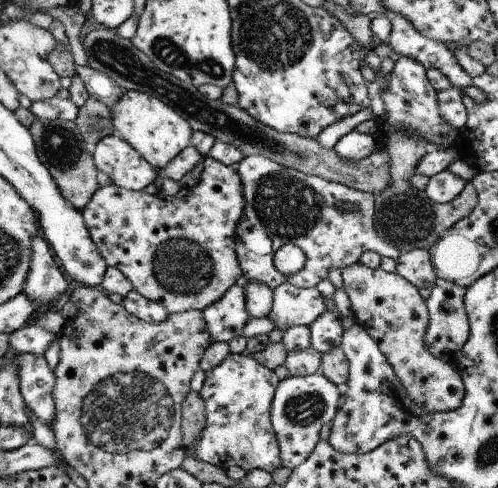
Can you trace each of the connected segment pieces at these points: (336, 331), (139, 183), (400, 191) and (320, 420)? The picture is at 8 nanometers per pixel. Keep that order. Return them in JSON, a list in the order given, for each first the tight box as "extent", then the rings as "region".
[{"extent":[308,311,343,355],"region":[[[326,311],[308,327],[311,334],[311,346],[316,352],[323,355],[341,346],[343,326],[340,317],[336,317],[334,313]]]},{"extent":[92,134,160,191],"region":[[[118,134],[101,138],[92,156],[97,170],[107,174],[116,186],[144,191],[149,184],[160,182],[158,170]]]},{"extent":[373,129,477,254],"region":[[[397,129],[393,135],[386,135],[386,150],[390,161],[390,182],[381,193],[374,195],[373,227],[386,242],[394,245],[401,254],[416,250],[428,249],[439,236],[460,219],[467,217],[477,203],[477,190],[474,183],[468,181],[463,191],[445,204],[437,204],[428,198],[425,190],[415,189],[411,178],[416,173],[417,165],[430,151],[429,142],[415,133],[406,133]]]},{"extent":[270,373,343,470],"region":[[[318,373],[305,377],[287,377],[279,381],[270,405],[270,422],[279,444],[281,466],[290,470],[302,464],[320,440],[320,430],[332,421],[339,409],[343,389]]]}]

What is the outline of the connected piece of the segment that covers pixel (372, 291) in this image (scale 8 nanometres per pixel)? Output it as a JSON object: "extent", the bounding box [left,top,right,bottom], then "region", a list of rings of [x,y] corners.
{"extent":[341,262,465,412],"region":[[[360,262],[342,268],[341,273],[352,315],[376,341],[400,384],[403,384],[408,398],[428,412],[456,410],[462,404],[465,386],[458,366],[436,358],[425,344],[429,310],[418,289],[398,273],[386,272],[382,267],[372,270]]]}

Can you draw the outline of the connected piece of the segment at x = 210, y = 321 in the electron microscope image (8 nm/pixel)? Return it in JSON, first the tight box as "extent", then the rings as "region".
{"extent":[203,283,251,343],"region":[[[234,283],[214,304],[206,307],[203,317],[212,342],[229,343],[243,334],[243,328],[251,316],[246,310],[244,287]]]}

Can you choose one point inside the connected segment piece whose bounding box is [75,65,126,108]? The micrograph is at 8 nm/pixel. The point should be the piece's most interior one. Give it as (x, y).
(100, 86)

